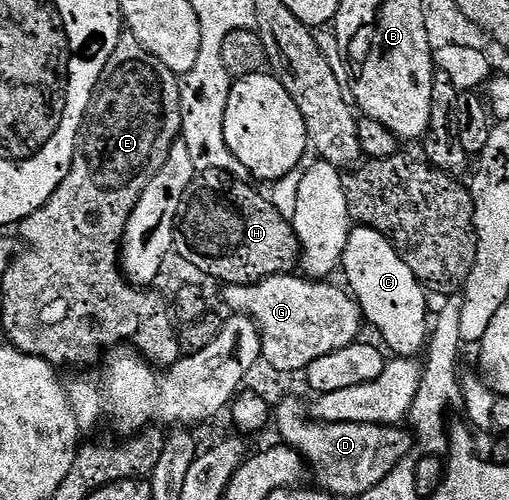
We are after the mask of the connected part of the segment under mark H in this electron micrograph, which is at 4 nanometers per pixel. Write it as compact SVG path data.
M218 169L198 172L187 187L177 213L177 228L173 230L173 248L193 269L227 285L257 285L269 277L284 277L298 268L301 244L293 230L293 222L249 186L248 180L232 177Z

